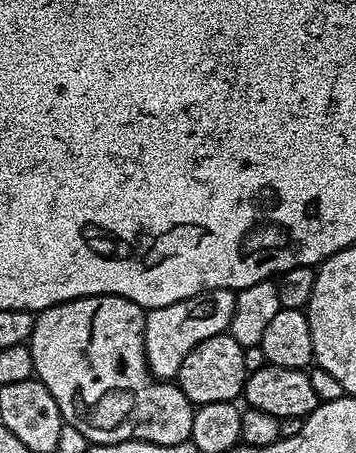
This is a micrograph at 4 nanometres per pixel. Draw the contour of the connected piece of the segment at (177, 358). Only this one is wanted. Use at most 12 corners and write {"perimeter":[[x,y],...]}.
{"perimeter":[[206,290],[146,311],[147,366],[171,380],[224,333],[236,291]]}

